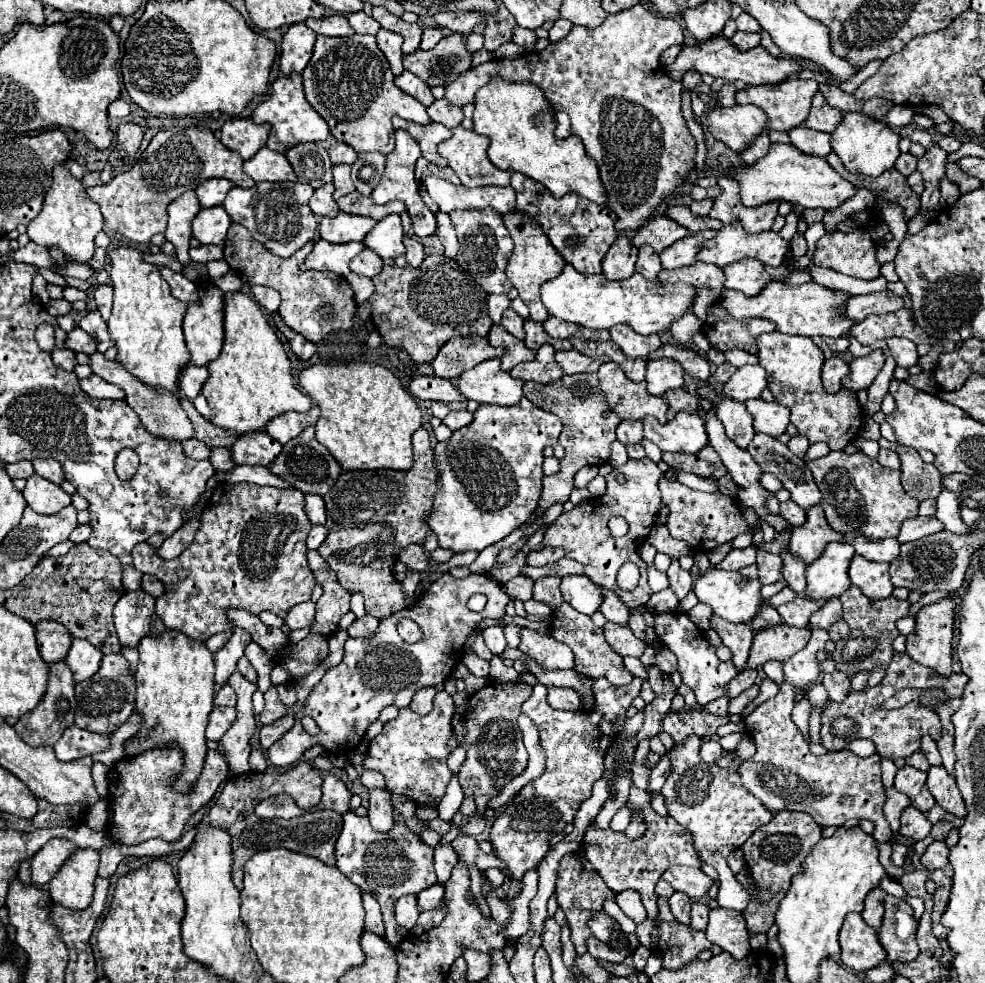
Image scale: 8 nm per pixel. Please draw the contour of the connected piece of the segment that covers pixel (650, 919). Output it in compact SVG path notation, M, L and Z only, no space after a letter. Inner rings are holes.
M631 788L631 796L629 796L629 808L635 808L639 814L645 816L647 820L647 832L643 838L631 840L627 836L623 836L623 832L613 832L611 828L607 830L597 830L593 824L587 828L585 838L583 838L583 848L587 854L587 860L597 868L599 876L605 880L605 884L619 892L619 890L627 890L633 888L641 894L643 898L643 906L647 910L647 920L643 924L637 926L635 934L639 938L639 942L649 948L653 954L657 954L659 950L659 926L657 926L657 894L655 894L655 884L661 880L663 872L675 864L679 866L703 866L703 860L699 858L699 852L693 846L693 836L691 832L683 830L679 822L675 822L671 816L659 816L651 804L649 804L649 796L647 792L639 790L639 788Z

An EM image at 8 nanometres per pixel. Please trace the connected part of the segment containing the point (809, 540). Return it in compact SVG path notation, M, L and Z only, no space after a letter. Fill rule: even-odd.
M807 508L807 520L799 528L791 528L791 540L789 550L795 556L801 556L805 564L811 564L815 558L821 556L823 548L833 542L841 540L839 532L833 532L823 516L823 508Z

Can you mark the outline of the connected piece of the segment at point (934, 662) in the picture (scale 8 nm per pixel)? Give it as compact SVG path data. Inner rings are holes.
M943 598L939 602L923 606L915 620L915 632L907 636L907 650L905 650L905 654L911 660L915 660L927 668L933 668L939 676L945 676L945 678L951 676L951 672L953 672L951 670L951 652L953 652L951 640L953 640L953 620L955 620L953 608L955 608L955 604L951 598Z

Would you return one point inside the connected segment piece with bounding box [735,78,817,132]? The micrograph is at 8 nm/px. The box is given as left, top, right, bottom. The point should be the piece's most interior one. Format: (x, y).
(786, 106)

